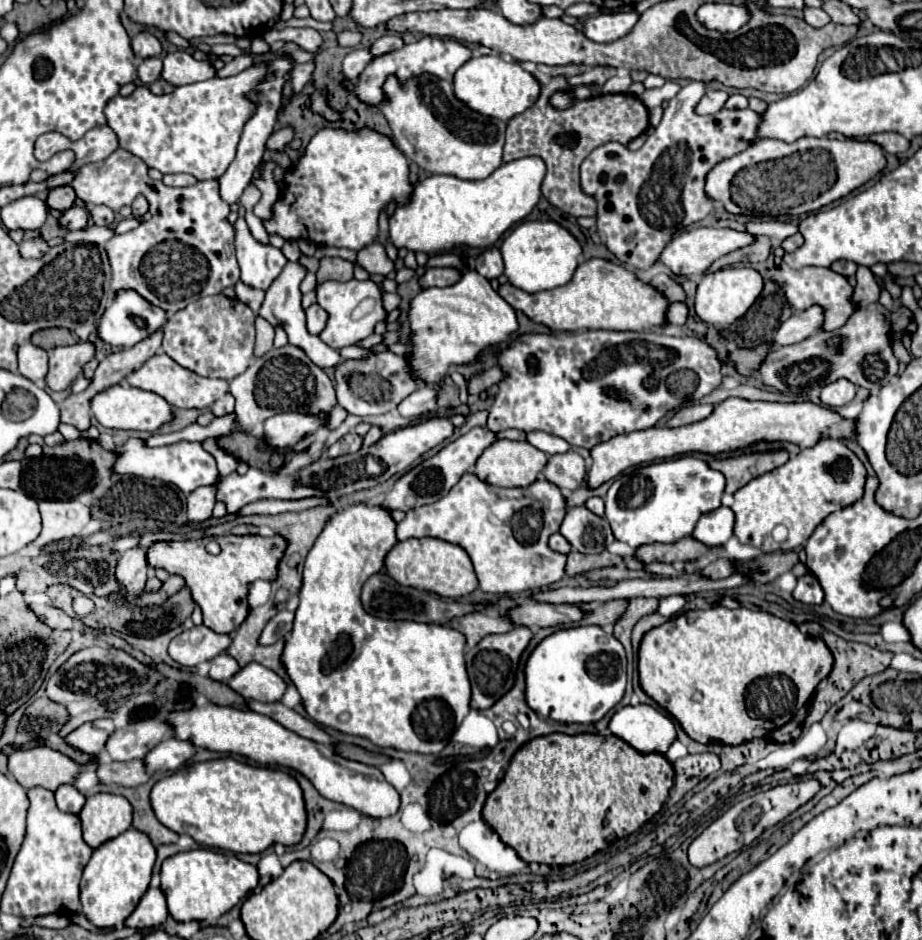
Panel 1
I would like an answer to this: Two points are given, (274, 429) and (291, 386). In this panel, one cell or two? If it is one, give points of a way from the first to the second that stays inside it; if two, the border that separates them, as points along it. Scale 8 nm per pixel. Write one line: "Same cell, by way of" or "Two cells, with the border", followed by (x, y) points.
Two cells, with the border (265, 421), (269, 417), (275, 416), (280, 412), (300, 411), (302, 412), (302, 414), (328, 415)

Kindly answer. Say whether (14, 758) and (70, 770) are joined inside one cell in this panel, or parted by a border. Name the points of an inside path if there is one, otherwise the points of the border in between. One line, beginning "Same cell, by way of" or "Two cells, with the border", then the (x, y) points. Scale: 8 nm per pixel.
Same cell, by way of (42, 772)

